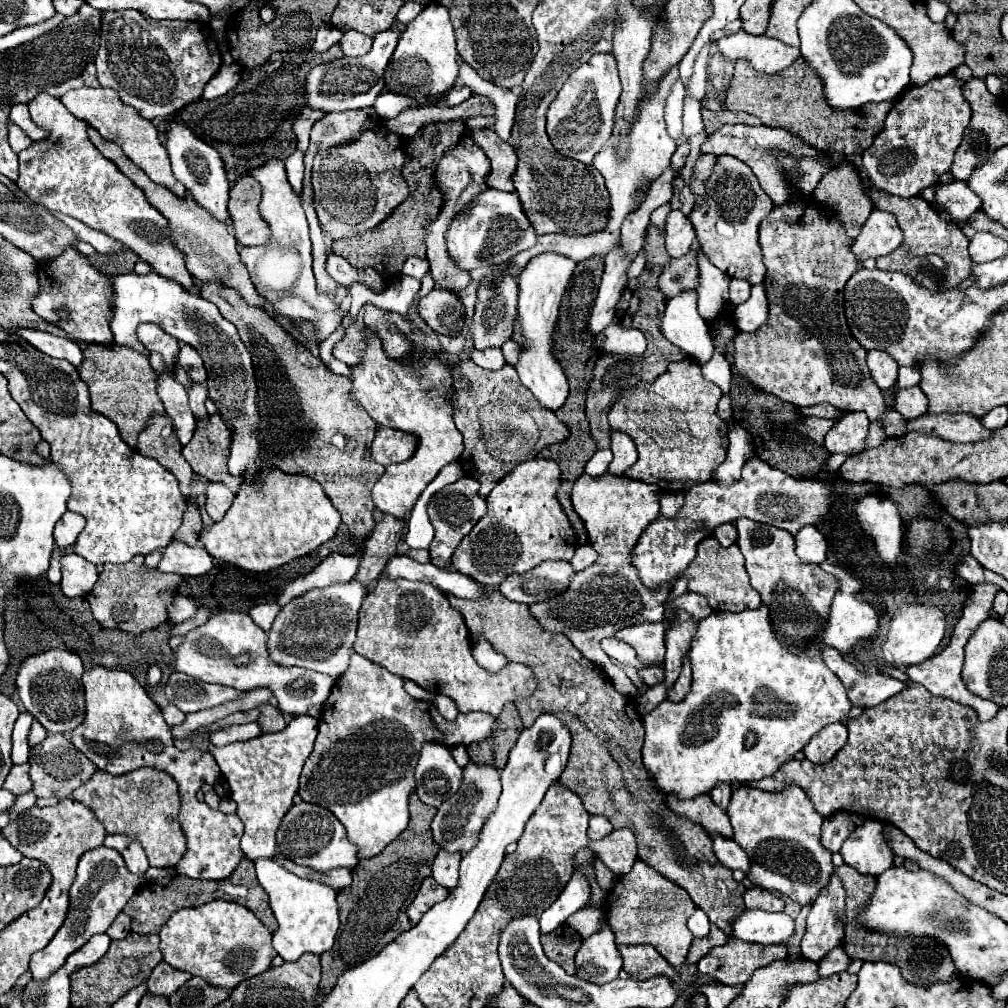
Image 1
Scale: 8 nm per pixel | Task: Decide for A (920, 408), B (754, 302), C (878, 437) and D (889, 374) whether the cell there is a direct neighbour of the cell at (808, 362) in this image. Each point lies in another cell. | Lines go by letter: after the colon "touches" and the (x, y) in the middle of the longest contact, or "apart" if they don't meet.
A: touches (900, 414)
B: touches (767, 312)
C: touches (882, 424)
D: touches (871, 374)

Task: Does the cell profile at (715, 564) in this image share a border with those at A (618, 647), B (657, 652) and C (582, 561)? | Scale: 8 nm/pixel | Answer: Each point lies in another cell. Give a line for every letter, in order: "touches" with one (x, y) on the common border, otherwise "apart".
A: apart
B: apart
C: apart

